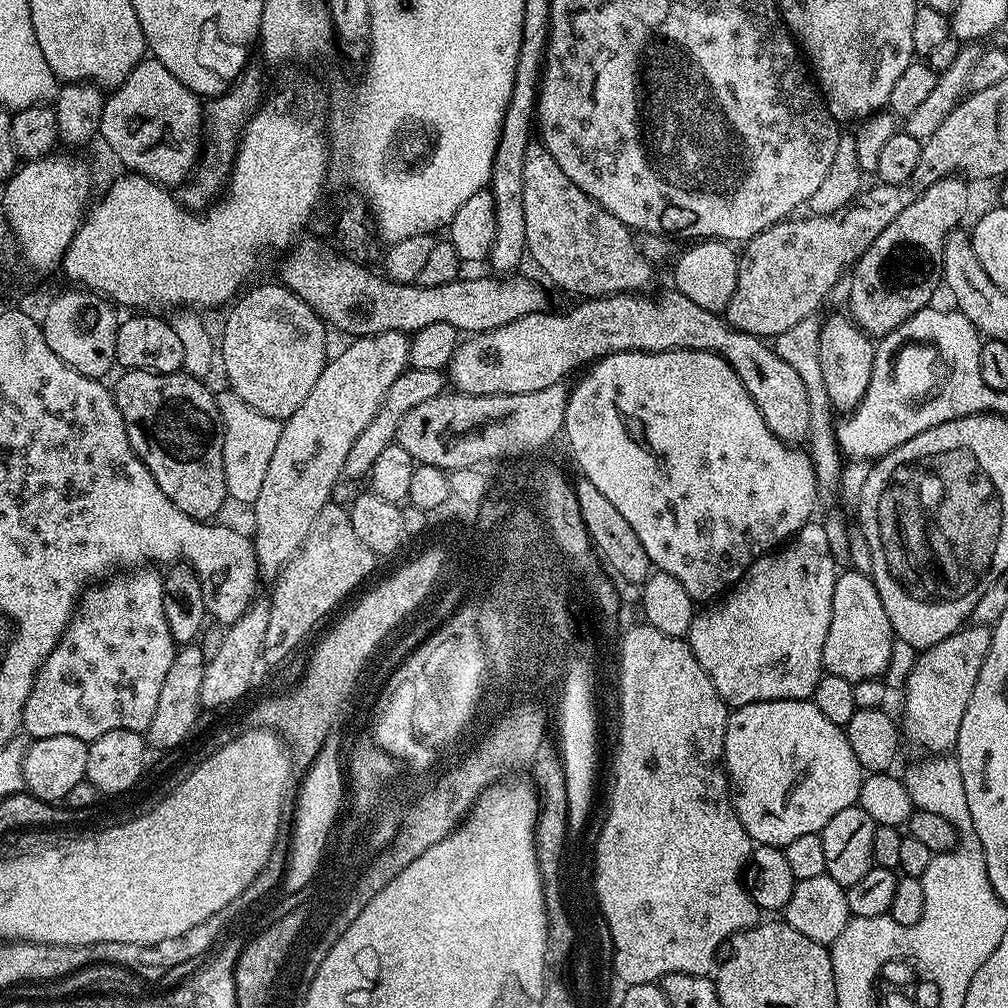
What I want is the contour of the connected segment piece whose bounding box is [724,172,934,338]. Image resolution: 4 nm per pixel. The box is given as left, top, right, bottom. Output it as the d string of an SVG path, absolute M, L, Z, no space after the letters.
M913 172L909 183L906 184L874 184L874 187L866 189L861 193L859 200L857 202L851 203L850 205L843 207L836 211L836 213L830 213L830 215L807 215L806 218L785 218L776 224L772 224L771 227L764 229L763 232L758 233L756 236L752 237L751 240L745 243L745 248L739 253L737 264L738 268L738 278L735 280L735 290L734 294L731 296L731 301L728 303L724 311L724 318L729 325L736 329L740 329L746 333L752 333L755 336L761 338L775 338L781 335L783 332L788 331L790 328L796 326L798 322L806 319L808 317L813 317L817 312L816 310L821 306L822 302L825 300L826 296L829 294L830 290L833 288L834 284L837 282L844 265L853 265L857 260L860 259L862 253L873 244L874 240L878 238L878 234L882 232L902 212L907 206L910 206L914 202L920 193L925 192L934 182L932 181L932 176L924 176L924 172Z

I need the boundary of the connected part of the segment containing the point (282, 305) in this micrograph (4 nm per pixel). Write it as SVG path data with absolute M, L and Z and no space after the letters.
M283 283L250 288L227 309L224 333L218 336L218 360L221 365L224 363L227 387L242 402L283 422L306 402L306 394L314 390L314 382L322 374L326 363L326 324L305 300L295 296Z

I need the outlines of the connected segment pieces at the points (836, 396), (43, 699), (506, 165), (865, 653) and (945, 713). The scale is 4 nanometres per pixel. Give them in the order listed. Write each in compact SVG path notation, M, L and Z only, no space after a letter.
M841 312L834 313L828 321L824 320L820 325L818 362L821 363L822 379L831 407L837 413L840 411L840 414L847 414L860 405L870 386L876 344L873 337L856 325L851 315Z
M140 566L127 574L120 574L117 580L109 579L105 588L100 588L97 592L85 591L78 604L78 611L73 615L71 624L64 632L63 638L56 643L56 648L44 659L40 665L39 672L36 673L36 681L32 687L30 698L24 707L23 731L29 732L29 737L45 740L55 736L73 736L79 740L89 742L98 739L102 734L110 730L130 730L141 734L147 733L150 722L154 718L154 710L158 710L158 698L162 695L162 682L166 682L166 674L170 671L170 662L174 662L178 651L178 645L170 634L170 622L166 622L166 610L164 601L166 593L164 590L164 576L156 573L157 569L152 566Z
M511 100L507 106L507 114L503 120L503 130L500 132L499 146L496 147L492 163L491 178L488 191L494 198L495 238L489 252L488 264L498 274L510 274L517 271L518 264L526 254L524 220L524 164L526 152L530 145L528 130L534 120L535 105L522 100Z
M841 571L836 577L830 630L822 650L822 668L827 675L846 678L854 685L859 680L875 680L885 675L883 672L892 660L894 633L871 575L849 571Z
M972 624L971 626L965 626L960 629L959 632L956 632L953 636L947 636L942 642L938 642L934 646L923 649L919 653L920 656L912 664L912 669L908 672L908 681L904 684L904 724L902 720L902 728L906 733L907 739L908 736L917 744L920 748L925 748L925 753L928 754L944 754L944 752L953 747L958 738L958 730L962 726L962 714L966 714L966 706L970 702L970 694L974 694L974 682L978 682L978 674L982 670L982 662L986 662L986 654L990 650L990 642L992 641L992 628L982 625L982 624Z

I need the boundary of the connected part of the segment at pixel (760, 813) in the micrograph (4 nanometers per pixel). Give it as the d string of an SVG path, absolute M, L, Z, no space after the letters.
M760 700L756 704L741 704L729 715L726 734L724 735L724 770L728 774L728 783L731 788L732 804L736 807L738 818L742 826L748 831L756 844L775 844L783 846L794 842L794 838L802 838L802 834L823 832L826 822L838 814L838 810L853 807L860 799L860 784L864 781L865 773L860 767L858 758L854 758L854 750L850 750L847 731L841 725L830 722L822 710L806 700Z

